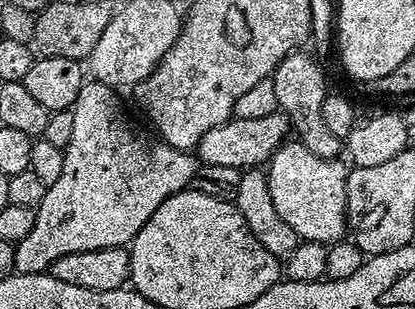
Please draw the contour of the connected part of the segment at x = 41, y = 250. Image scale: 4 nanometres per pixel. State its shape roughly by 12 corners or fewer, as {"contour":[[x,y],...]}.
{"contour":[[83,84],[21,272],[127,246],[200,163]]}

